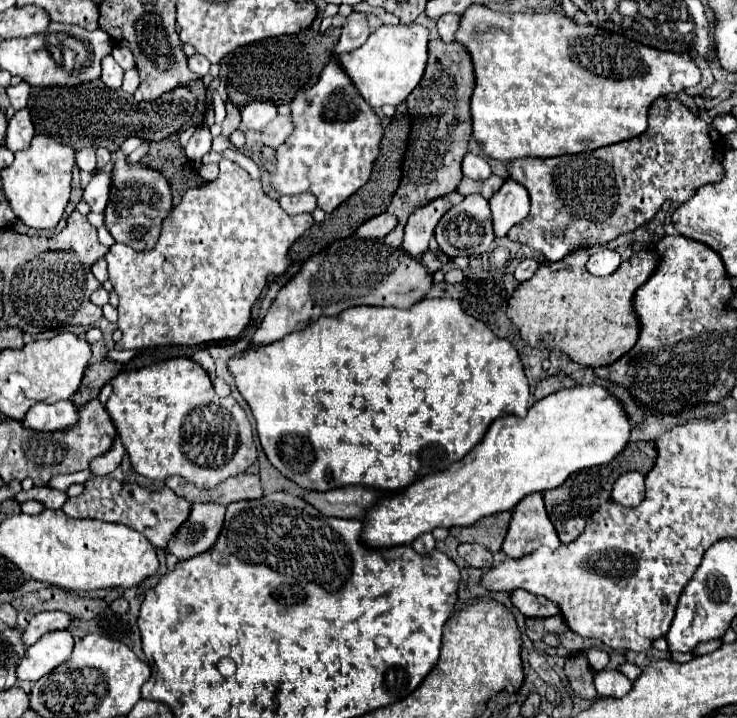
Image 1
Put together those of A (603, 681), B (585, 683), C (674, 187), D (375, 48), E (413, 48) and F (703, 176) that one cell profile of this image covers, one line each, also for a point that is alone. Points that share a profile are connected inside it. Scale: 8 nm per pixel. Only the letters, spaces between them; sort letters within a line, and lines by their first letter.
A
B
C F
D E

